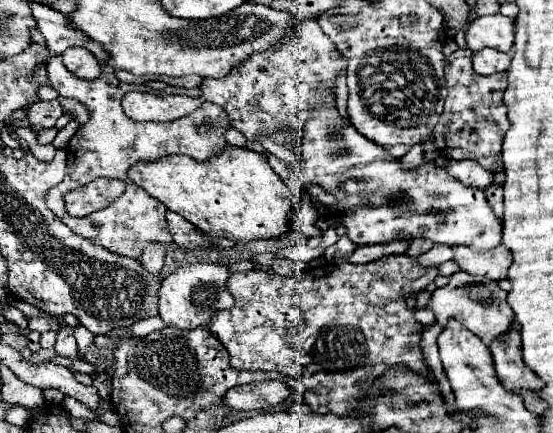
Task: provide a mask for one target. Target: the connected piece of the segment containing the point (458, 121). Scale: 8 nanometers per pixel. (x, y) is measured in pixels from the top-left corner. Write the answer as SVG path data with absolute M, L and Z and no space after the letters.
M456 49L444 61L448 99L444 105L442 121L434 129L436 147L450 159L474 159L482 167L492 169L502 159L502 141L510 129L508 109L504 105L506 73L494 73L494 77L478 77L470 65L470 49Z

